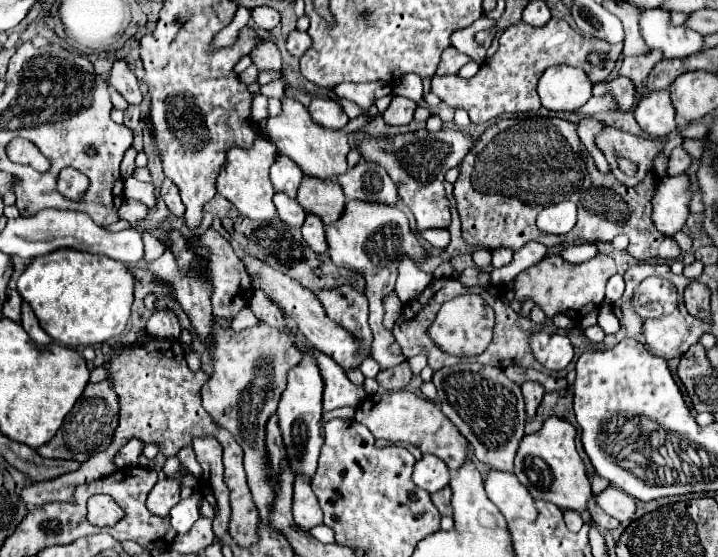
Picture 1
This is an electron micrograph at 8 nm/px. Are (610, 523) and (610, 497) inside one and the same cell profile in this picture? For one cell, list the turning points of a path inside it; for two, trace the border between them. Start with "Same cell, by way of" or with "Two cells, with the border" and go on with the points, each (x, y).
Two cells, with the border (593, 498), (593, 500), (598, 504), (598, 507), (601, 507), (608, 515), (615, 517), (619, 522)

